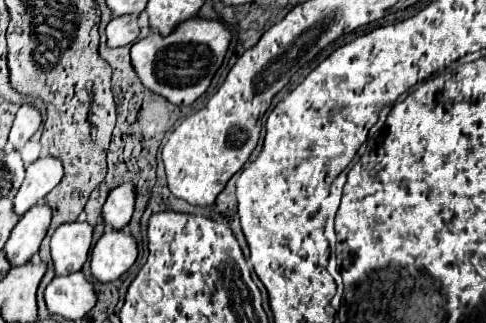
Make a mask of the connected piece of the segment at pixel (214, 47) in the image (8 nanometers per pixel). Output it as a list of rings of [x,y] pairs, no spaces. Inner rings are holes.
[[[189,18],[181,22],[169,36],[151,32],[147,38],[131,46],[131,64],[143,86],[155,94],[165,96],[171,104],[193,104],[211,84],[213,74],[221,66],[231,32],[219,20]]]

